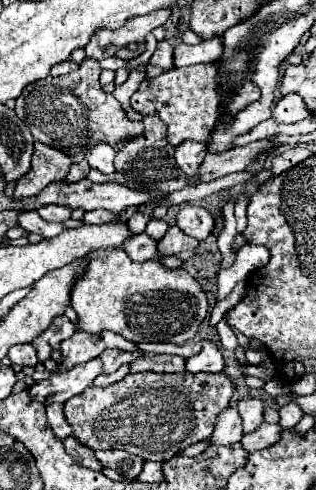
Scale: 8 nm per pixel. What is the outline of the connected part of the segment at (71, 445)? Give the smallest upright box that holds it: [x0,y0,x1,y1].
[63,436,103,472]

